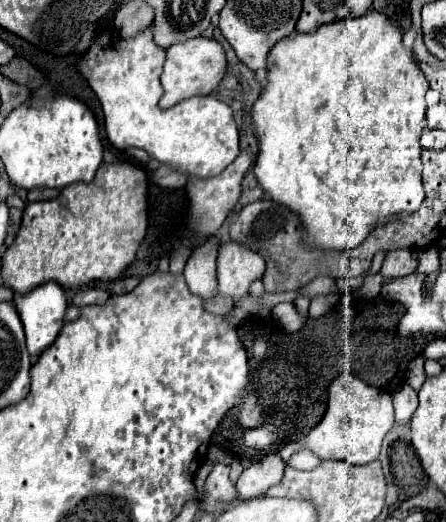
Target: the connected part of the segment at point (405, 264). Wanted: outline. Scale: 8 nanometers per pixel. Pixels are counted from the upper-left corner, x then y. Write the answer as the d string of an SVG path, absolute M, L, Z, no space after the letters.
M390 250L384 258L380 274L386 280L390 280L390 278L414 274L416 268L418 268L418 256L414 250Z

